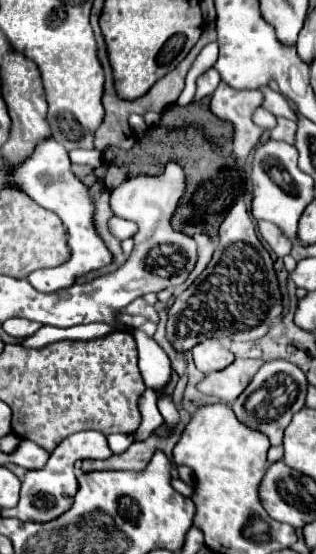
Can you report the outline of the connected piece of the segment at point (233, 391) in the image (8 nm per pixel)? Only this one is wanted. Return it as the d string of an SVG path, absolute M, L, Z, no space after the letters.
M235 359L223 371L207 375L199 383L199 389L207 395L219 397L225 403L233 403L249 385L249 381L253 379L261 365L263 365L261 359Z

